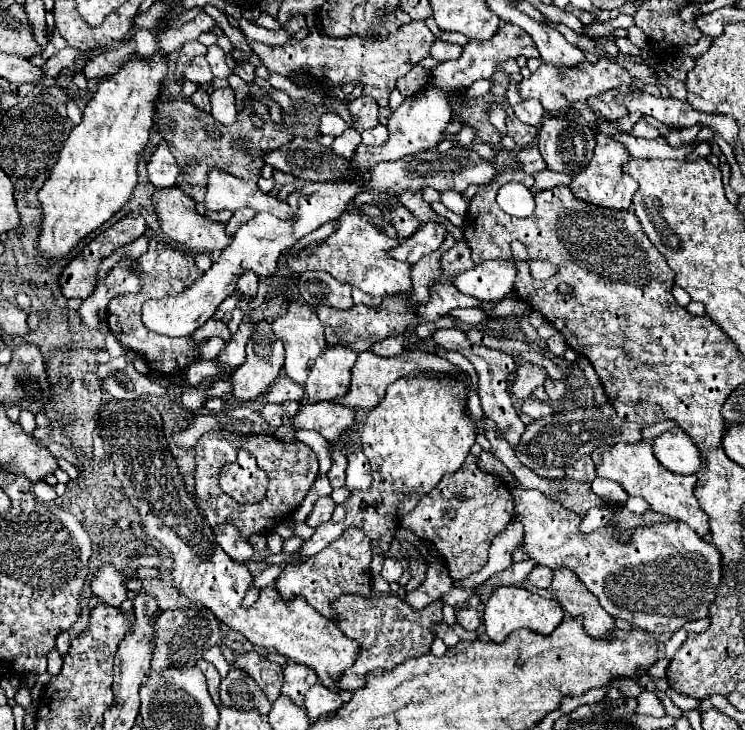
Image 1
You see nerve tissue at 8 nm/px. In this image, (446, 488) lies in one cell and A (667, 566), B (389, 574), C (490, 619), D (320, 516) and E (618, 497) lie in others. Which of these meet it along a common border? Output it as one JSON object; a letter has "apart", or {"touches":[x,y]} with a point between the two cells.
{"A":{"touches":[513,503]},"B":"apart","C":"apart","D":"apart","E":"apart"}

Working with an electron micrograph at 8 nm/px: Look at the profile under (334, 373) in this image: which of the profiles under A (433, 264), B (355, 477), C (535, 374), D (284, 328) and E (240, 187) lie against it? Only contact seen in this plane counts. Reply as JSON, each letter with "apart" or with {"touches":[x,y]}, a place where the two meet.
{"A":{"touches":[344,346]},"B":"apart","C":"apart","D":{"touches":[313,364]},"E":"apart"}

